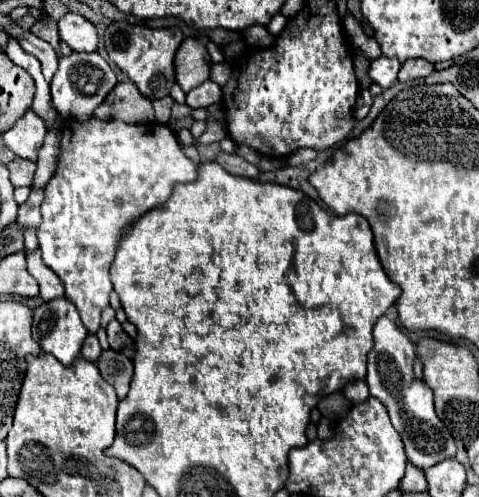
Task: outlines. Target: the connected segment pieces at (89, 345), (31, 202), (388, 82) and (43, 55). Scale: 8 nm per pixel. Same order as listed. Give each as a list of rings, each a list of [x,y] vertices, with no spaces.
[[[88,335],[88,337],[84,339],[84,345],[82,345],[80,355],[82,355],[84,359],[96,363],[96,359],[100,357],[100,353],[102,353],[102,347],[100,347],[100,343],[98,343],[98,337],[96,337],[96,335]]]
[[[34,191],[30,193],[28,201],[20,205],[18,209],[18,225],[22,231],[26,229],[36,229],[40,225],[40,203],[44,199],[44,191]]]
[[[378,57],[370,63],[368,75],[372,79],[372,83],[380,85],[382,89],[388,89],[396,83],[396,75],[400,69],[400,61],[398,59],[388,59],[388,57]]]
[[[6,17],[6,33],[14,35],[14,37],[20,41],[20,45],[22,45],[24,51],[28,51],[28,53],[32,53],[34,57],[38,57],[38,61],[42,63],[42,73],[44,73],[46,81],[50,81],[52,75],[54,75],[54,71],[58,69],[58,55],[56,55],[56,51],[52,49],[52,45],[46,43],[44,39],[32,35],[30,31],[24,31],[24,29],[18,27],[10,17]]]

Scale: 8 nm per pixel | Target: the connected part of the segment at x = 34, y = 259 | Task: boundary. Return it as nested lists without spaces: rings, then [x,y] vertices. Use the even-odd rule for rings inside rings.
[[[40,251],[30,253],[26,259],[28,259],[28,271],[30,271],[30,275],[40,285],[40,297],[42,297],[42,301],[48,303],[48,301],[52,301],[56,297],[62,297],[64,295],[64,285],[62,285],[60,277],[42,263]]]

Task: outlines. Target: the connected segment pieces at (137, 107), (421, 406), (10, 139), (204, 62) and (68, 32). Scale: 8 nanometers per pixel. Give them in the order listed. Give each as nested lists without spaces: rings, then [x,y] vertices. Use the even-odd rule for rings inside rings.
[[[132,81],[118,83],[110,93],[108,99],[94,111],[98,119],[118,119],[124,123],[154,123],[154,109],[152,103],[138,91]]]
[[[382,315],[374,325],[374,347],[368,353],[366,383],[370,387],[370,395],[380,399],[388,407],[392,425],[396,427],[396,431],[404,441],[408,461],[414,467],[426,471],[448,457],[452,459],[456,453],[456,441],[434,413],[430,387],[424,381],[414,381],[412,375],[414,357],[416,353],[412,341],[404,335],[402,329],[398,329],[398,325],[388,315]],[[414,383],[416,383],[416,393],[414,393]]]
[[[26,111],[16,121],[16,125],[10,131],[6,131],[2,137],[4,137],[4,143],[14,151],[16,157],[36,161],[38,149],[42,147],[46,133],[48,131],[46,131],[44,121],[34,111]]]
[[[185,38],[176,52],[174,65],[176,81],[184,93],[200,87],[210,79],[210,57],[204,44],[197,38]]]
[[[66,13],[58,21],[58,35],[72,51],[96,51],[98,47],[96,27],[78,13]]]

